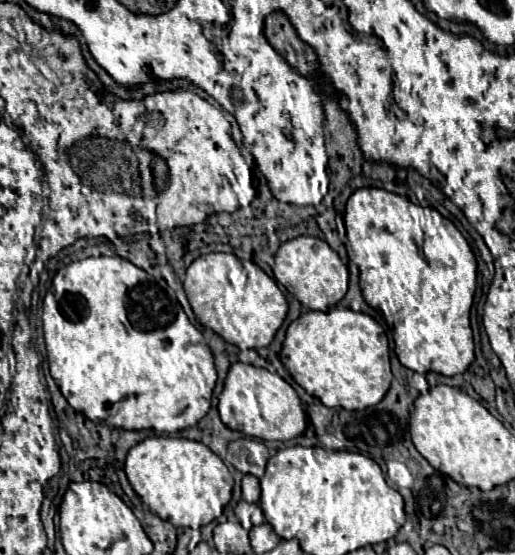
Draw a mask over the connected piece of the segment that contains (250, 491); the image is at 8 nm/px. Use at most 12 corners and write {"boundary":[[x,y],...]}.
{"boundary":[[252,474],[242,478],[242,498],[260,500],[260,480]]}

